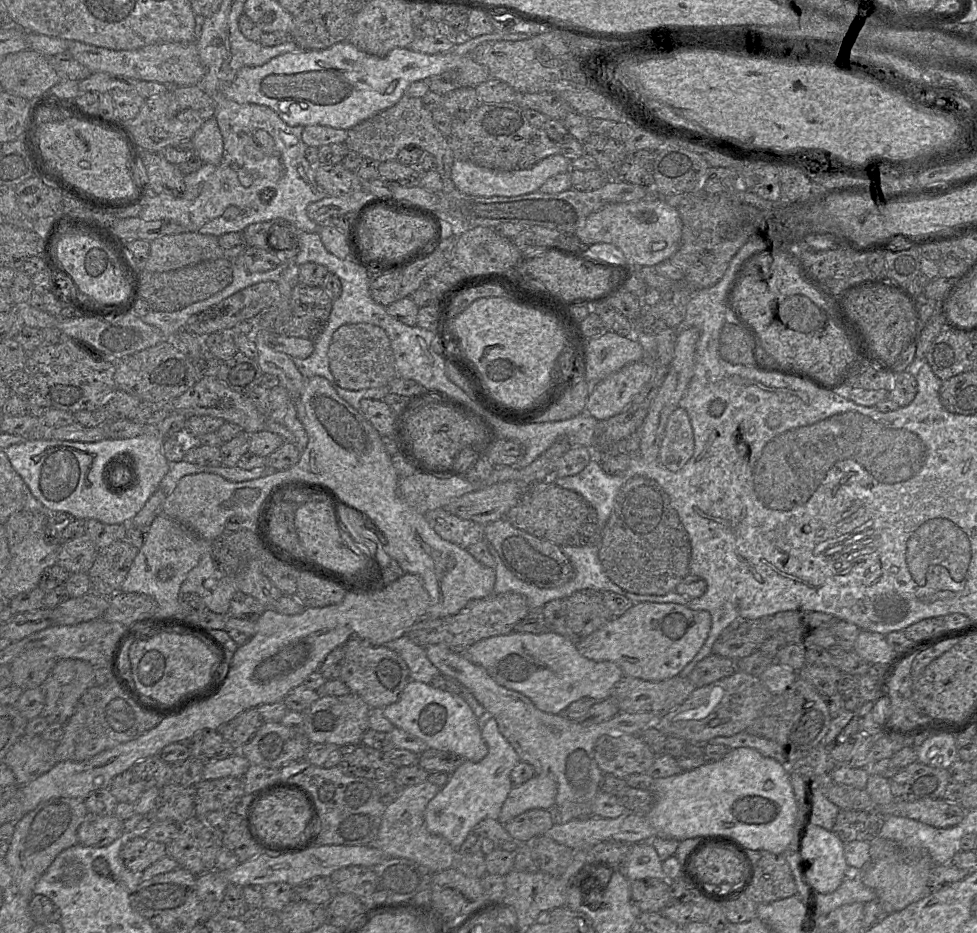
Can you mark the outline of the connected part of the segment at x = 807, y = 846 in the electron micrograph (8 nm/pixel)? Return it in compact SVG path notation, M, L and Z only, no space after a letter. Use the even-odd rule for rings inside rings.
M806 823L800 843L800 855L806 878L815 892L831 893L851 874L844 856L844 844L833 830Z

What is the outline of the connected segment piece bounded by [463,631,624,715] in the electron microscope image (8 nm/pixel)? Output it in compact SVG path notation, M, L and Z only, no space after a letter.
M513 631L505 635L488 637L471 645L463 655L471 662L482 666L498 684L528 697L541 711L556 715L564 714L571 703L584 697L595 701L609 698L615 684L624 677L617 664L586 658L578 651L576 641L553 631L541 634Z

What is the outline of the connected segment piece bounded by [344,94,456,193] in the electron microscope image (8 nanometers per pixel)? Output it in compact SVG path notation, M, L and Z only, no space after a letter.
M404 95L395 105L360 122L347 130L344 142L348 151L359 153L363 158L377 162L395 160L399 151L406 147L418 147L425 154L431 154L437 160L437 171L442 181L442 192L450 193L455 188L451 180L451 169L454 163L452 150L447 137L440 133L432 120L432 111L426 109L421 98Z

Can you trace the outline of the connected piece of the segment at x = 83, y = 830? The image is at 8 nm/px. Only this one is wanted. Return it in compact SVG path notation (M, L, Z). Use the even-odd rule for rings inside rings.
M87 814L78 828L78 844L101 848L118 839L124 831L124 823L115 815Z

